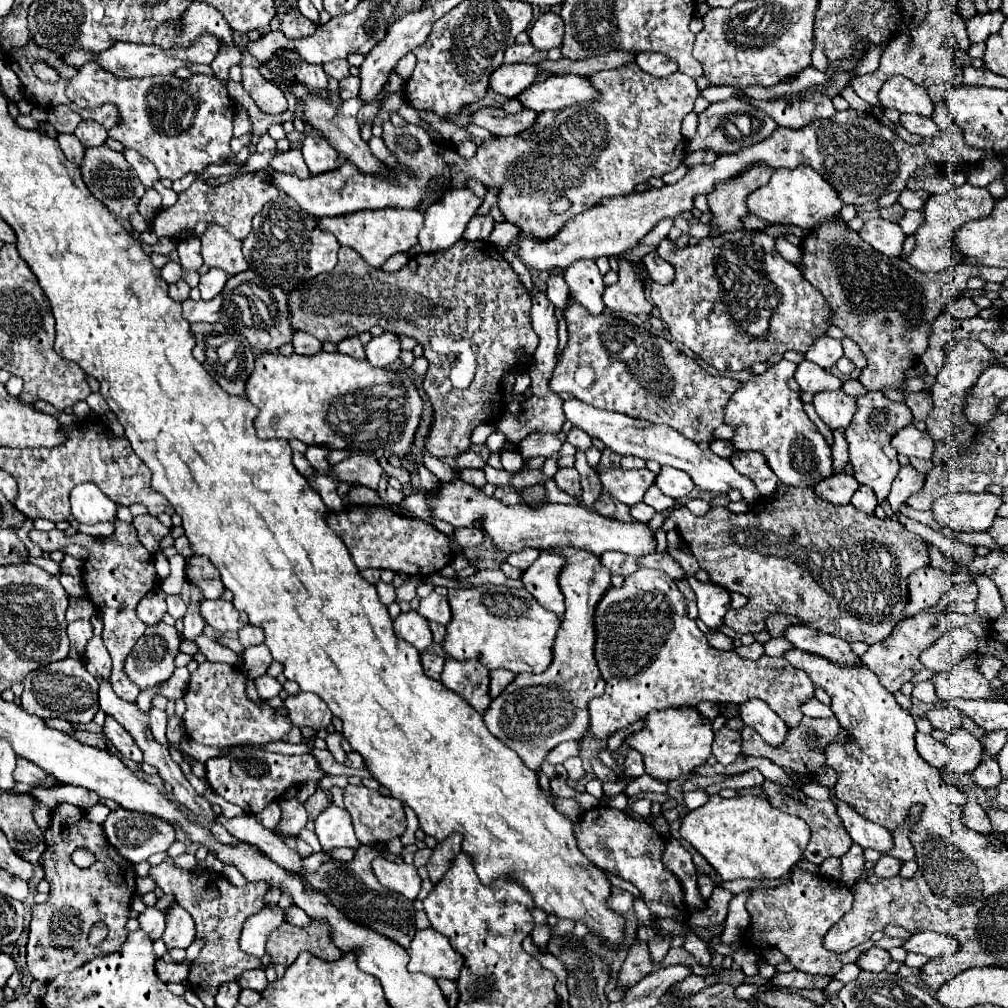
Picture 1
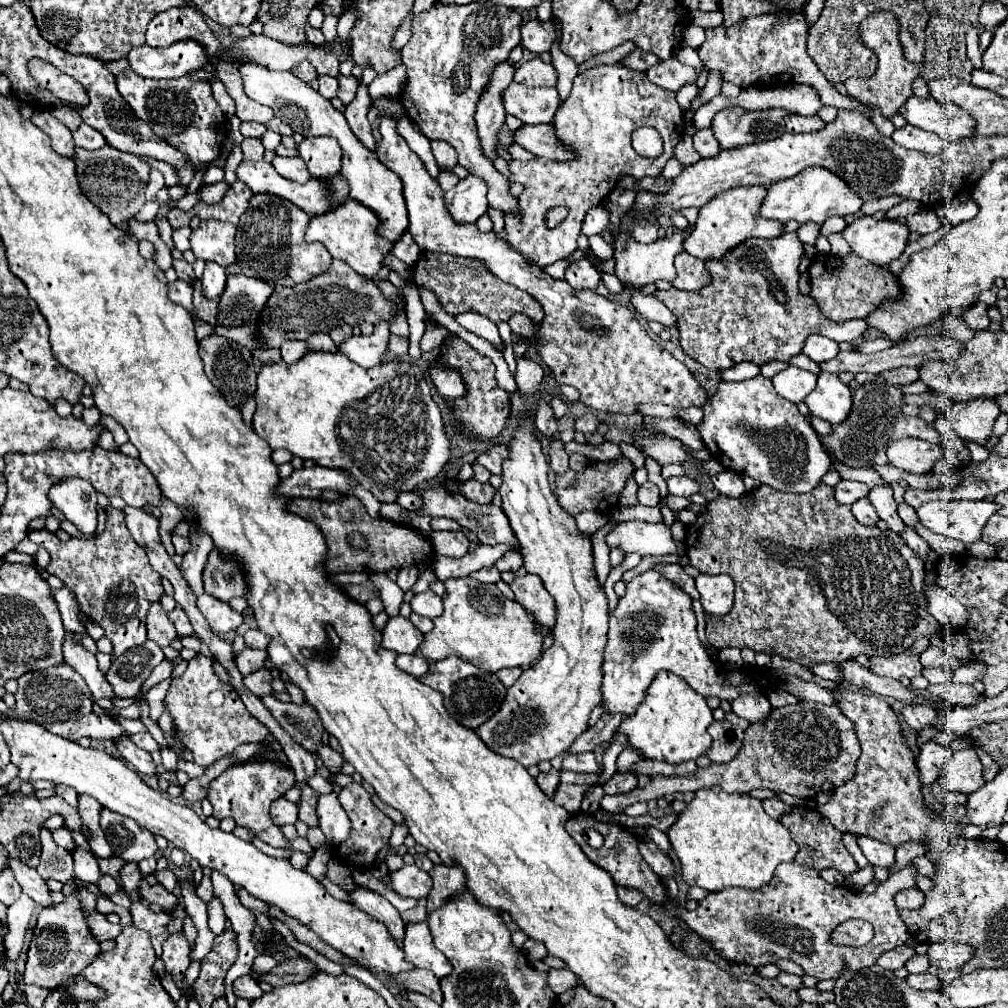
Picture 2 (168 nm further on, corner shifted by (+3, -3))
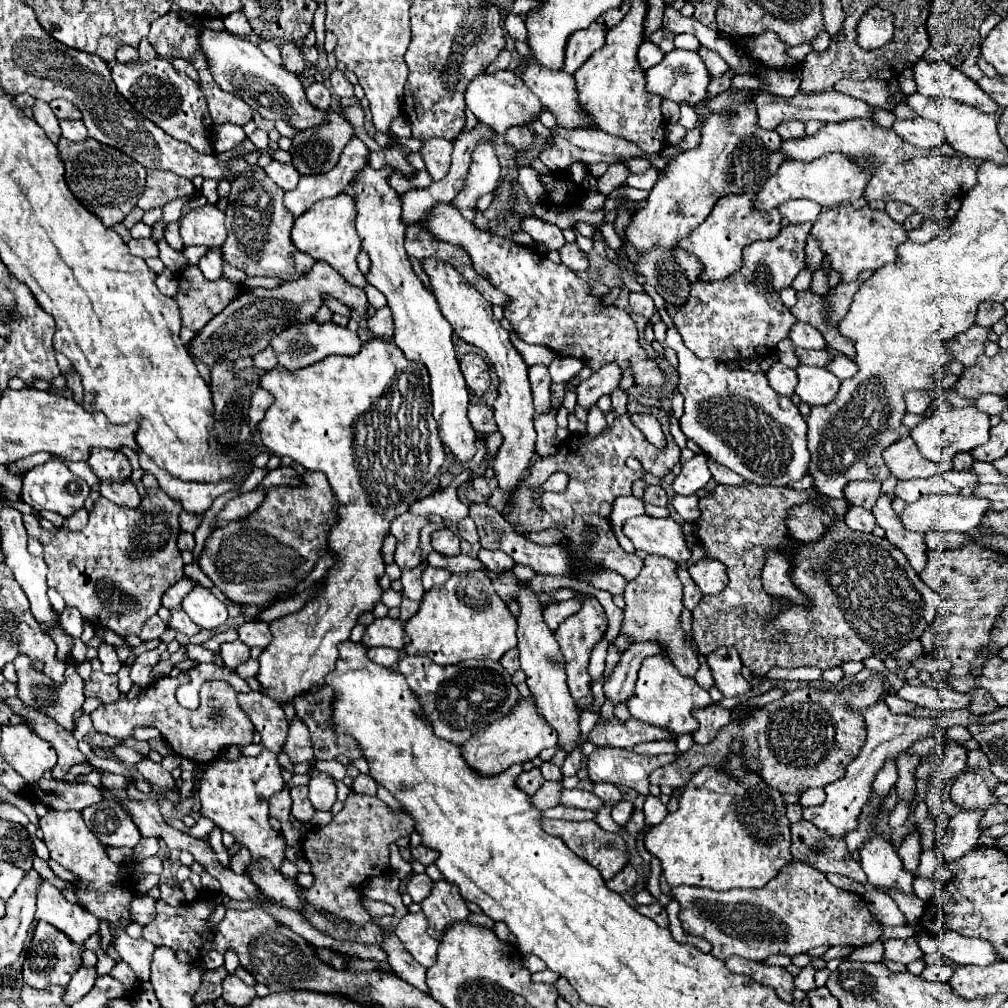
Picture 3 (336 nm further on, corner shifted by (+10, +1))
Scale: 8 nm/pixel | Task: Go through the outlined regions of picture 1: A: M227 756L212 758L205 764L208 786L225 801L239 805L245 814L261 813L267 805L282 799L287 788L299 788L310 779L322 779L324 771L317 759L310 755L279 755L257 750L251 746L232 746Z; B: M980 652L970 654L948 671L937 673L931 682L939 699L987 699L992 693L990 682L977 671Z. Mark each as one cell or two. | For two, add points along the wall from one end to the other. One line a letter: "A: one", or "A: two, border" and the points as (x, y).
A: one
B: one

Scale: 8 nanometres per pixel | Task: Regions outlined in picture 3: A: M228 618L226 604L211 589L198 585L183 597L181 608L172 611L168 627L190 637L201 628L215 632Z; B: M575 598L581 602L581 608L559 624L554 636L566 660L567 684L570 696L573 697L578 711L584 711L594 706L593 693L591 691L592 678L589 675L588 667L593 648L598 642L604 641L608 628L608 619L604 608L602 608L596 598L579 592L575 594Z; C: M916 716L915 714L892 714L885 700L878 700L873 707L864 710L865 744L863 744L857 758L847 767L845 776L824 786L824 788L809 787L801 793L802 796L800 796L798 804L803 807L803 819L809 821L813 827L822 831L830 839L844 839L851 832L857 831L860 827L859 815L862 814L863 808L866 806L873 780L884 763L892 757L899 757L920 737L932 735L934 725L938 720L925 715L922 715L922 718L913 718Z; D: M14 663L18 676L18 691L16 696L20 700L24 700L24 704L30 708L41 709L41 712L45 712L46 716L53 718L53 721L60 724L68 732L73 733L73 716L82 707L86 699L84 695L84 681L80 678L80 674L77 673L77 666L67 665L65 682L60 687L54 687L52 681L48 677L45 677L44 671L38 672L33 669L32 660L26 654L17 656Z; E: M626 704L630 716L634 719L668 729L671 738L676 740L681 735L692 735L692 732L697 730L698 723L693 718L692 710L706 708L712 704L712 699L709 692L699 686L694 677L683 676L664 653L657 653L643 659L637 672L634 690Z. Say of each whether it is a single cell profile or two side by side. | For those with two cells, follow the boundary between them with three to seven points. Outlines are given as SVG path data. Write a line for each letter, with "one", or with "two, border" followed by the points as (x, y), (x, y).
A: two, border (181, 607), (190, 618), (200, 628)
B: one
C: two, border (824, 788), (824, 800), (820, 804), (807, 806), (803, 809)
D: one
E: one

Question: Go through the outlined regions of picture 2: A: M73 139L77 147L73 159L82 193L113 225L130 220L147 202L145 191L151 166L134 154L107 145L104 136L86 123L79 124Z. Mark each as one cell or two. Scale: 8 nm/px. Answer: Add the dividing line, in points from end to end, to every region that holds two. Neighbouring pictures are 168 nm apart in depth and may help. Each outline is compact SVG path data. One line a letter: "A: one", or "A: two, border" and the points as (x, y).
A: two, border (106, 145), (97, 149), (77, 147)

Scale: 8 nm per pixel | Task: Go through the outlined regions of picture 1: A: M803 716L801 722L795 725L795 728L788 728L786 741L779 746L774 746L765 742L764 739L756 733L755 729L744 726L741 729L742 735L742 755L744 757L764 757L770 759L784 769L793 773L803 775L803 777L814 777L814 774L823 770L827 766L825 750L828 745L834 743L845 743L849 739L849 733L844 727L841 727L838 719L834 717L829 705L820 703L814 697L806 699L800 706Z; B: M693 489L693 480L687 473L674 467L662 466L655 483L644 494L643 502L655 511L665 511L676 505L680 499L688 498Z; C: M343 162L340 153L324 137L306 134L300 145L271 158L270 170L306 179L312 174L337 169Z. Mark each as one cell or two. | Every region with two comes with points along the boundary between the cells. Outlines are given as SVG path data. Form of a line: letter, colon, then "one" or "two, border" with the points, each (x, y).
A: two, border (803, 716), (818, 717), (833, 716)
B: two, border (653, 484), (665, 494), (677, 501)
C: two, border (300, 145), (302, 157), (311, 174)

